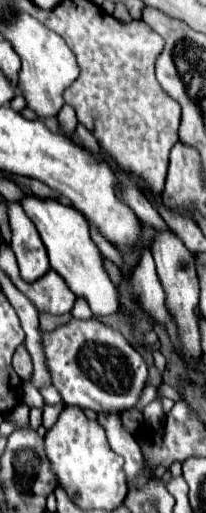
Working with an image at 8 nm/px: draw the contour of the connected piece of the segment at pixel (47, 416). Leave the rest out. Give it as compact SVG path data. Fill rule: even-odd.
M63 404L45 406L45 408L43 408L43 426L45 426L47 430L57 422L57 416L61 414L61 410L63 410Z

